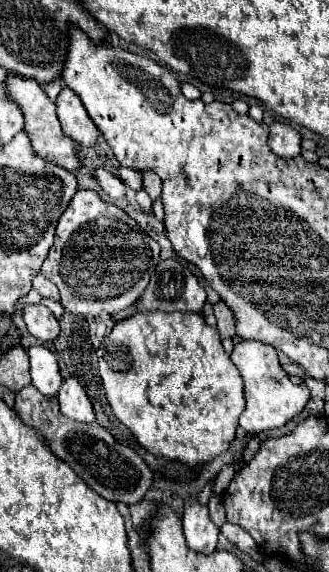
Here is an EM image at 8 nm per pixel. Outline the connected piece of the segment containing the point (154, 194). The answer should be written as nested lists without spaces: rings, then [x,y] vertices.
[[[143,171],[143,189],[149,193],[149,197],[155,201],[157,197],[161,197],[161,179],[157,177],[157,173],[153,171]]]

